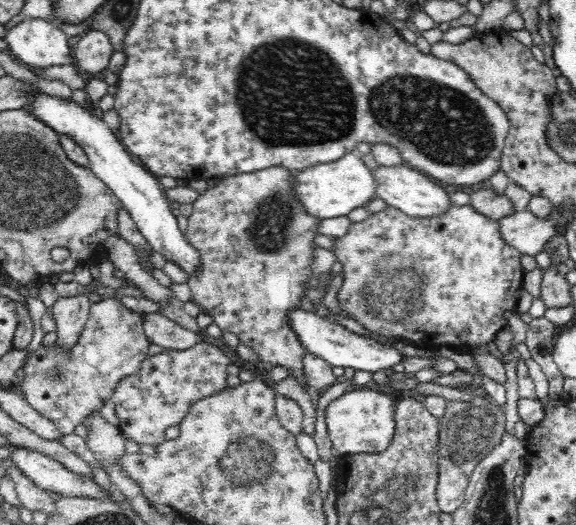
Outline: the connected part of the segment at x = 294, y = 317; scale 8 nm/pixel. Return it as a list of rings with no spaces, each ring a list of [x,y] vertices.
[[[295,308],[287,314],[287,319],[289,319],[291,329],[297,333],[297,338],[305,346],[306,352],[321,357],[332,367],[341,366],[342,368],[354,368],[355,371],[367,370],[374,373],[379,370],[386,372],[395,364],[403,362],[404,355],[390,345],[379,343],[370,339],[369,336],[353,333],[342,325],[320,317],[316,313],[311,313],[311,311]]]

